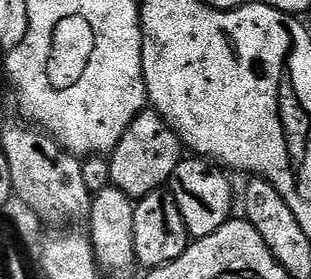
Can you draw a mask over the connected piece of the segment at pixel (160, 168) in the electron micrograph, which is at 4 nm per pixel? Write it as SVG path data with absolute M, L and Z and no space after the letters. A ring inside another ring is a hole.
M144 109L125 129L121 141L110 152L110 186L116 187L132 201L144 199L149 193L166 188L173 169L185 157L185 148L175 135L174 129L155 112Z

